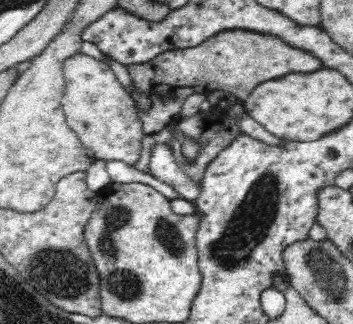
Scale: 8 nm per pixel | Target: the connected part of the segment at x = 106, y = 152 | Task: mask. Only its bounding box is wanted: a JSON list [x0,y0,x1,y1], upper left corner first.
[62,54,148,166]

